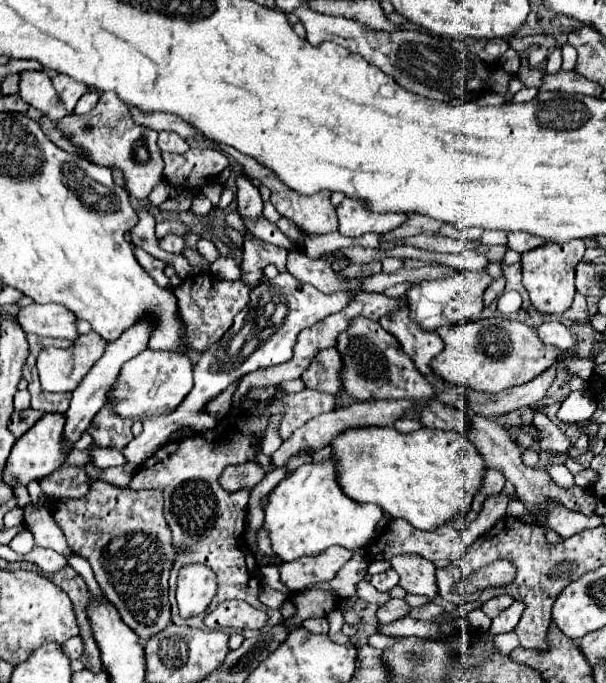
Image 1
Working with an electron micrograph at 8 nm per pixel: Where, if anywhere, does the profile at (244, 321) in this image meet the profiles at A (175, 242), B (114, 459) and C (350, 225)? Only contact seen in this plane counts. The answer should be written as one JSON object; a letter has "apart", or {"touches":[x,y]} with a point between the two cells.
{"A":"apart","B":{"touches":[125,457]},"C":"apart"}

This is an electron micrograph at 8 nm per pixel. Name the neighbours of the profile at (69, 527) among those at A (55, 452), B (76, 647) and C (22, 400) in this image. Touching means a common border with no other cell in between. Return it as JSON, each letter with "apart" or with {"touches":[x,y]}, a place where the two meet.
{"A":"apart","B":"apart","C":"apart"}

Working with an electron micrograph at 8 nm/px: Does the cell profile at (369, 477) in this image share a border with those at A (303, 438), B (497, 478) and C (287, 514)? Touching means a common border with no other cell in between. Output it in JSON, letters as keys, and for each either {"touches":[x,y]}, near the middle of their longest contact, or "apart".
{"A":{"touches":[360,427]},"B":{"touches":[479,491]},"C":{"touches":[344,491]}}

